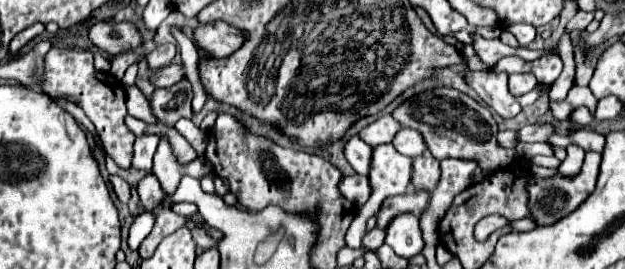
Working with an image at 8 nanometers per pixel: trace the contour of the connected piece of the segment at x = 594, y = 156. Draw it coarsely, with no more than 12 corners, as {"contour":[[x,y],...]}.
{"contour":[[601,153],[573,179],[531,177],[531,217],[553,225],[593,193]]}

